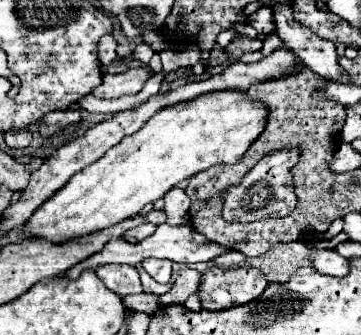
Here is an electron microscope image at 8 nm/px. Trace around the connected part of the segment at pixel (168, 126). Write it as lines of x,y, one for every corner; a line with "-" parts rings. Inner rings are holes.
217,92
207,94
207,98
197,98
197,102
183,102
177,106
161,108
135,134
125,136
119,144
107,150
103,158
77,172
61,190
57,190
49,200
45,200
21,228
27,228
29,238
67,242
71,238
79,238
95,230
109,228
125,218
137,216
145,204
163,198
165,192
177,186
177,182
187,180
213,164
237,162
251,146
251,142
261,134
265,118
267,110
259,106
259,102
253,102
251,98
247,98
247,94
241,92

